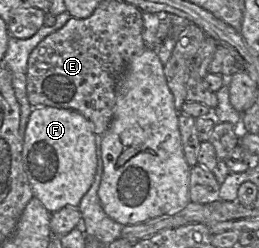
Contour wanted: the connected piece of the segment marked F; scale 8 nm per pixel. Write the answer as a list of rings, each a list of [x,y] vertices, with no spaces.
[[[37,106],[32,109],[32,112],[29,116],[29,120],[27,123],[27,127],[25,130],[25,134],[23,137],[23,163],[24,163],[24,170],[27,175],[27,178],[30,182],[30,185],[33,190],[34,197],[38,198],[43,206],[51,213],[57,212],[63,207],[70,205],[74,207],[79,207],[80,201],[82,197],[87,193],[90,189],[96,172],[97,172],[97,154],[96,154],[96,142],[95,142],[95,132],[94,132],[94,125],[91,121],[86,119],[82,114],[75,110],[71,109],[62,109],[50,106]]]

